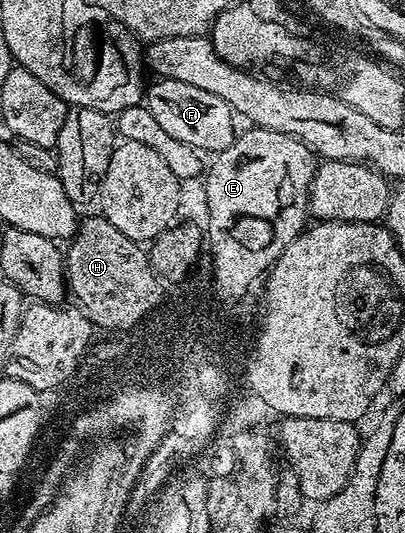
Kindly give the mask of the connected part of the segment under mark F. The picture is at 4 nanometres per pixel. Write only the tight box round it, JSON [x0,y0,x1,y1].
[143,78,234,152]

